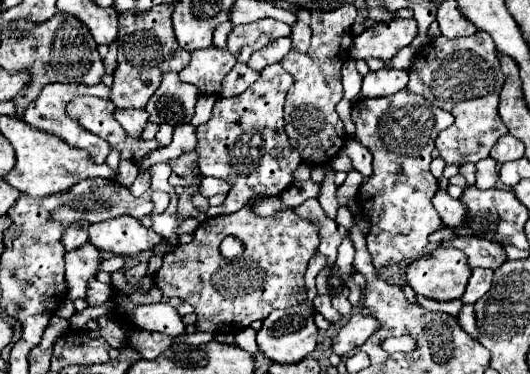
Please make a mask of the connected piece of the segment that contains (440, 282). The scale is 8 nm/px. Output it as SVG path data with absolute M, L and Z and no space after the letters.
M438 247L432 253L412 261L406 267L406 283L414 289L416 295L422 295L426 299L452 301L452 299L460 299L464 295L470 273L472 271L468 267L468 259L464 257L464 253L460 253L458 249L452 249L452 247Z

